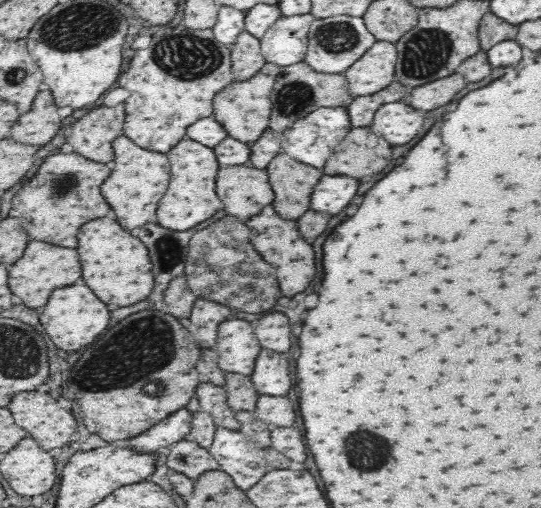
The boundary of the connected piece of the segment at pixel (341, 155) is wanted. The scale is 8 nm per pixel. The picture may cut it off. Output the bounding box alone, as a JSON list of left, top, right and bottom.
[325,129,391,177]

